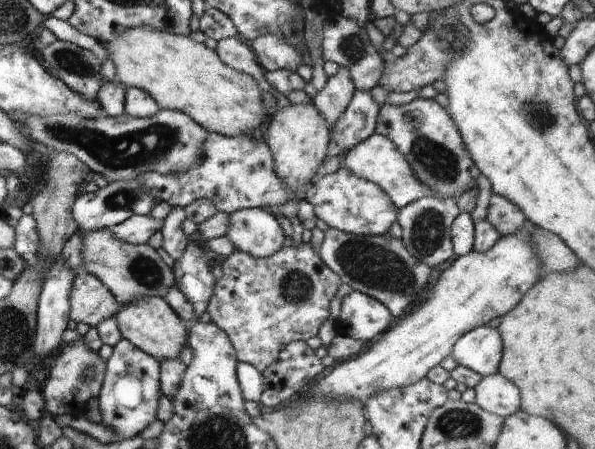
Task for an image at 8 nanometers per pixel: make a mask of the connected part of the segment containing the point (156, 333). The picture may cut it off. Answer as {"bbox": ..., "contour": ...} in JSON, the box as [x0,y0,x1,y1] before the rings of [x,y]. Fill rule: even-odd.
{"bbox":[114,297,188,362],"contour":[[[151,297],[122,306],[114,316],[122,337],[159,362],[179,359],[182,348],[188,346],[186,325],[164,298]]]}

